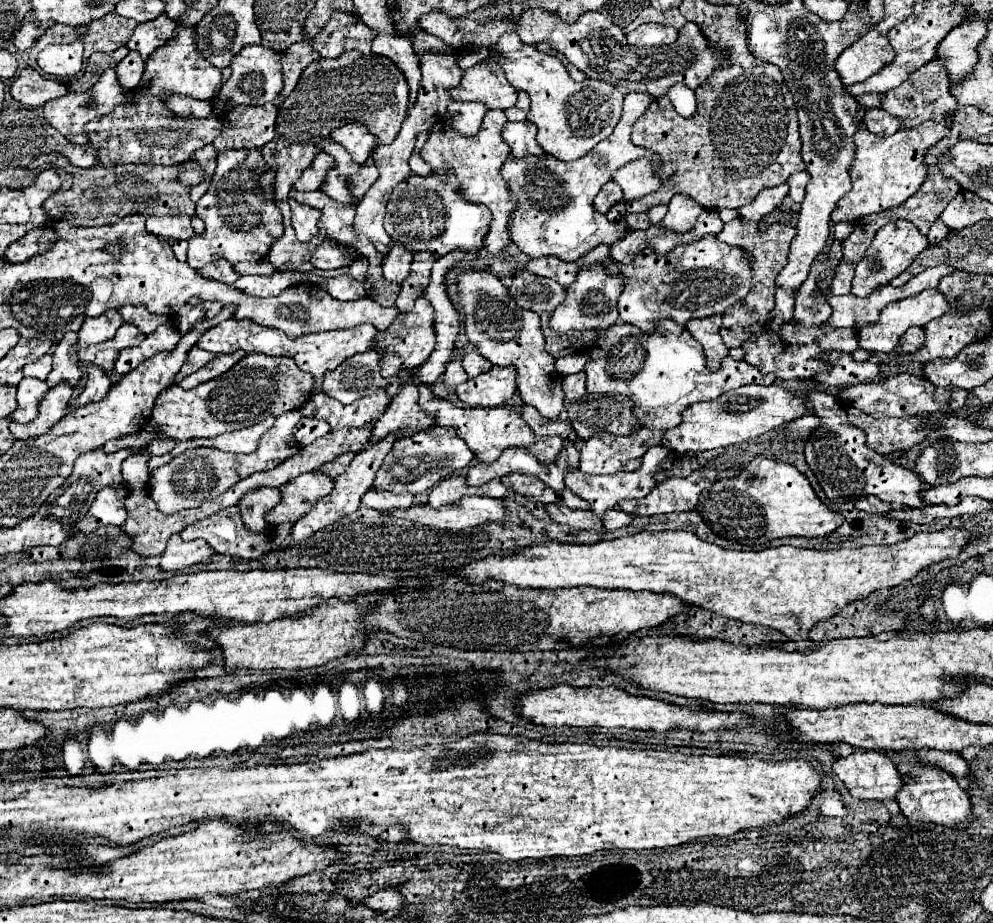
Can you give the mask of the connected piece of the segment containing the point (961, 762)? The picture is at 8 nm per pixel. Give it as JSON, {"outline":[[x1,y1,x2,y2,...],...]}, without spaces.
{"outline":[[917,751,917,755,931,765,937,765,939,769,945,769,947,773,951,773,963,787,967,787,971,781,975,781,975,777,969,773,967,761,959,755,959,753,947,753,947,751]]}

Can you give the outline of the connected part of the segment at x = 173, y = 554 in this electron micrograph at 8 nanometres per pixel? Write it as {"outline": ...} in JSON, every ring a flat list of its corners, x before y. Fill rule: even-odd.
{"outline":[[175,533,169,537,167,547,161,555,161,569,163,571,181,571,185,567,205,561,209,555,213,555,213,549,209,549,209,545,205,545,203,539,195,539,195,541,185,543]]}

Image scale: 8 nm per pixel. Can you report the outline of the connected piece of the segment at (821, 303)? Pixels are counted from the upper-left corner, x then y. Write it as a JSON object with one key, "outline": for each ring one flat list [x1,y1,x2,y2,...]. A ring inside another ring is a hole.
{"outline":[[815,261,811,267,811,273,807,277,807,281,801,285,799,295,795,299,795,319,799,323,803,323,805,327,819,327,823,325,829,315,831,315,831,307,827,305,827,297,825,295,811,295,817,289,817,277,819,273,823,273,823,269,827,267,825,261]]}

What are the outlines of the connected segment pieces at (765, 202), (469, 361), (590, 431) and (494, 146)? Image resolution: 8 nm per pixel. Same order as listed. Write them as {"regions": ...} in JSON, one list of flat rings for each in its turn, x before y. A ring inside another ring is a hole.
{"regions":[[[783,183,779,187,763,189,749,205,739,207,739,215,743,215,745,219,751,219,751,221,759,221,761,217,767,217,775,209,779,209,785,195,787,195,787,183]],[[467,353,463,359,463,369,467,371,469,377,477,377,481,373,487,373,491,369,491,363,481,355,481,353]],[[619,393,581,397,569,407,569,421,583,439,589,439,599,431,627,435,641,427,633,415,631,399]],[[499,109,485,113,483,123,475,137,465,137,465,135,457,133,455,129,447,127,445,123,437,123,431,129,431,137,427,139,427,143,423,145,423,151,421,151,423,159,431,165,433,173,439,173,439,177,443,177,445,165,449,165,461,183,463,197,471,203,483,203,491,209,492,220,485,241,483,241,483,247,491,255,501,253,511,243,511,237,507,233,507,223,509,223,509,215,517,207,515,195,511,195,507,181,501,177,501,167,507,161,507,157,511,155,511,149,507,147,507,143,501,137,501,129,505,123,507,123,507,117]]]}

